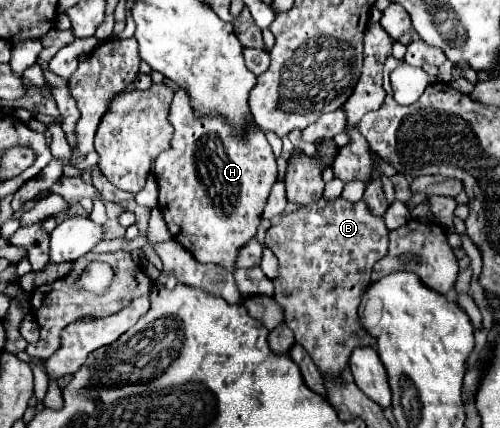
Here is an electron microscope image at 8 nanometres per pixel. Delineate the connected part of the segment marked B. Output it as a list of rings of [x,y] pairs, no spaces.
[[[343,197],[333,201],[319,199],[317,203],[299,207],[281,215],[281,221],[273,225],[265,235],[265,245],[279,259],[279,275],[273,279],[273,299],[285,313],[285,323],[295,333],[295,341],[303,345],[319,367],[321,375],[337,377],[347,365],[349,355],[359,345],[375,345],[375,339],[357,323],[357,307],[363,289],[371,283],[373,265],[387,253],[387,227],[381,217],[371,215],[367,203],[351,203]]]

